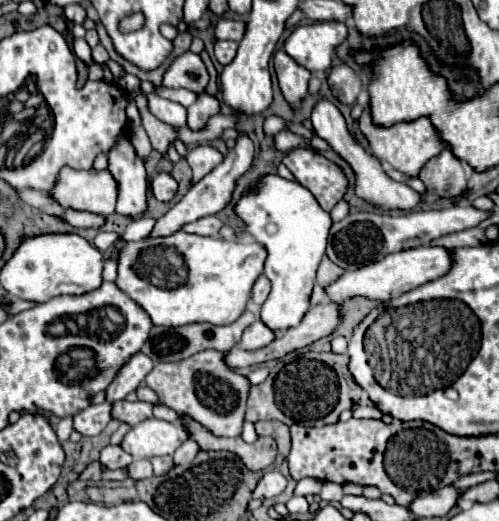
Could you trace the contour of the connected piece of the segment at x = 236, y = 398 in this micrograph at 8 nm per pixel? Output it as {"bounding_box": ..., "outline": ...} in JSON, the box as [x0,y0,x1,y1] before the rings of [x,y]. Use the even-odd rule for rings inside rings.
{"bounding_box":[146,349,252,437],"outline":[[[210,349],[178,363],[158,363],[146,375],[146,385],[158,395],[162,403],[170,403],[168,407],[174,409],[178,417],[188,415],[192,421],[200,423],[206,431],[210,431],[216,437],[238,437],[242,433],[246,399],[252,385],[244,375],[228,367],[226,353]],[[200,393],[202,405],[198,405]]]}

